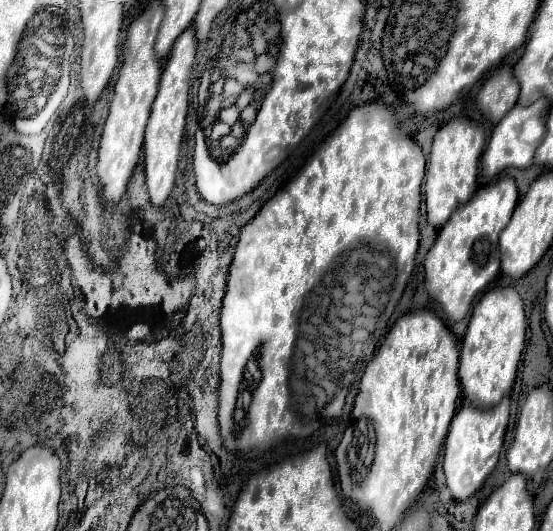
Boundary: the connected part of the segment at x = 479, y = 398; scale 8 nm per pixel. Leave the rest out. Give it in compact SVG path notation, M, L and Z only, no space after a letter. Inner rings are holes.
M493 287L477 301L461 345L459 381L467 403L493 407L513 387L525 345L525 307L513 287Z

